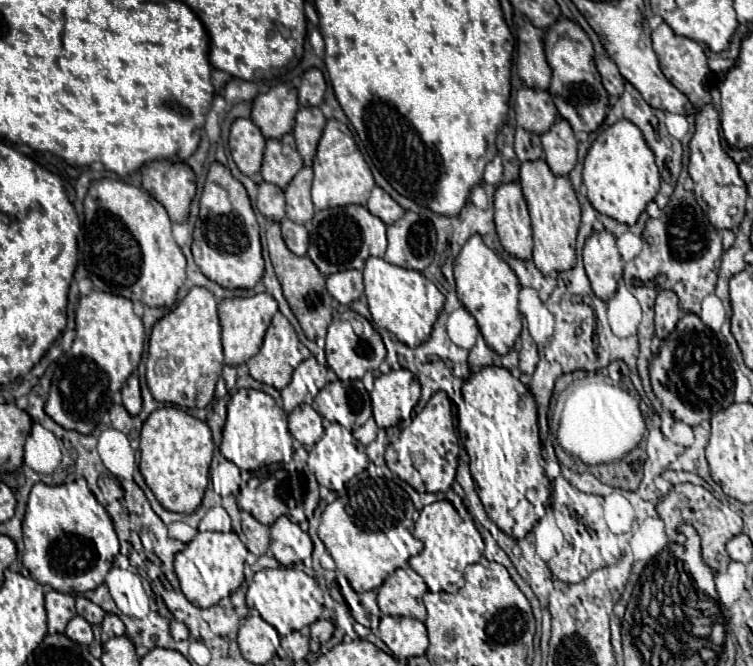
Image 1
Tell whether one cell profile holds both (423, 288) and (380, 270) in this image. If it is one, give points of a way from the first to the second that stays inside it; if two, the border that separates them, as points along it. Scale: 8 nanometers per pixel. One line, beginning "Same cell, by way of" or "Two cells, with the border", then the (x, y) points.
Same cell, by way of (401, 287)

